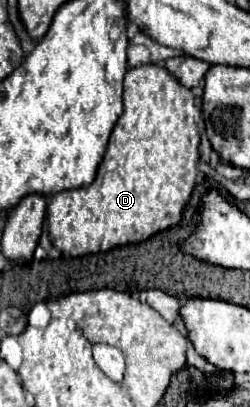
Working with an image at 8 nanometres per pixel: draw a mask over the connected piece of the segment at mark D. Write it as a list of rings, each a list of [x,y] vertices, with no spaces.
[[[152,63],[128,69],[124,77],[124,113],[110,135],[110,143],[94,183],[80,189],[60,191],[50,199],[48,231],[52,245],[64,255],[78,257],[108,251],[126,243],[140,243],[178,225],[196,187],[200,161],[200,123],[202,113],[196,107],[194,93],[184,87],[174,73]]]

